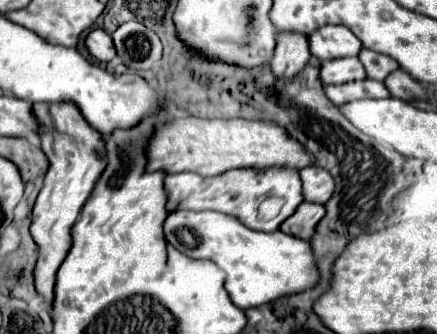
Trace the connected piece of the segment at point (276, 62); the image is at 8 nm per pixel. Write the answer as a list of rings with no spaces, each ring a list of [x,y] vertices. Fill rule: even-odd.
[[[295,32],[277,34],[277,48],[273,60],[269,62],[275,78],[293,80],[309,62],[309,44],[307,38]]]

